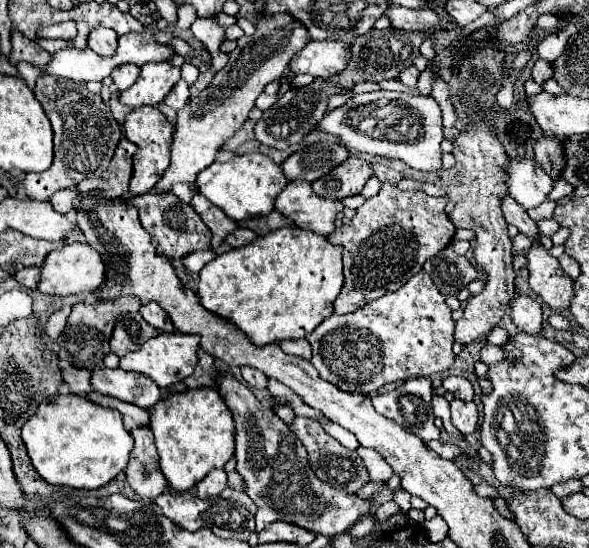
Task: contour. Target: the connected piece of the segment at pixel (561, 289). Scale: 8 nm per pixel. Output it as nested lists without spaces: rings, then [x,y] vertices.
[[[535,242],[527,252],[529,284],[545,304],[553,310],[567,310],[573,298],[573,280],[561,270],[557,258],[553,258],[541,242]]]

